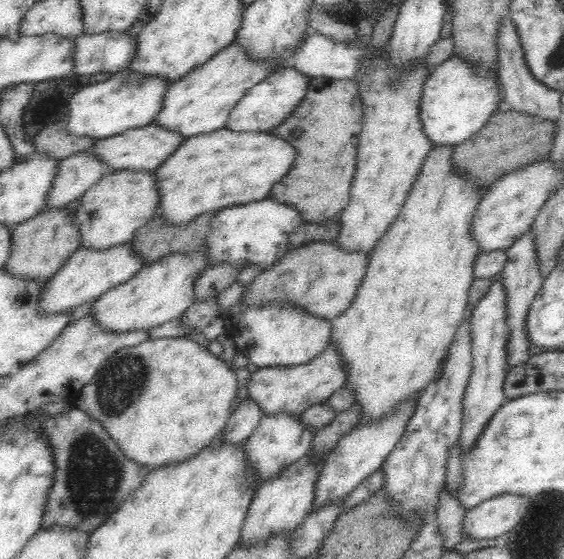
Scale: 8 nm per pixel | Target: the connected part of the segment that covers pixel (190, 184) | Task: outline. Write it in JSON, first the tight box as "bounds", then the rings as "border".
{"bounds":[156,127,298,224],"border":[[[222,127],[210,133],[186,138],[166,161],[156,168],[162,190],[160,211],[179,224],[206,211],[246,204],[270,196],[272,187],[288,175],[298,149],[286,137],[270,131],[235,131]]]}

